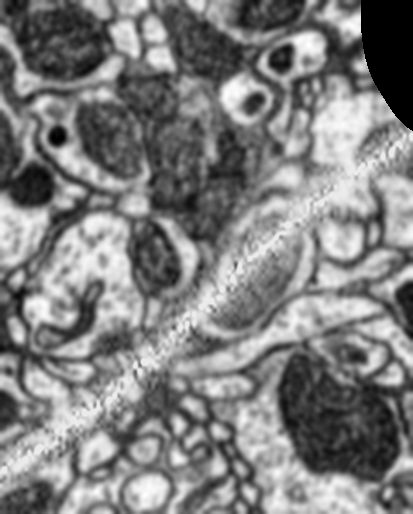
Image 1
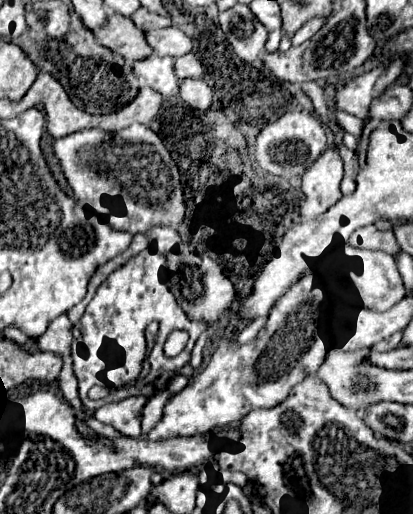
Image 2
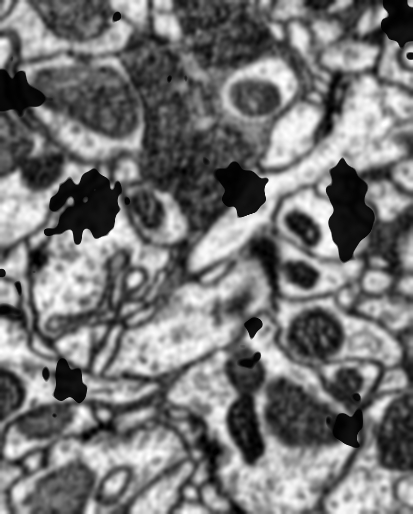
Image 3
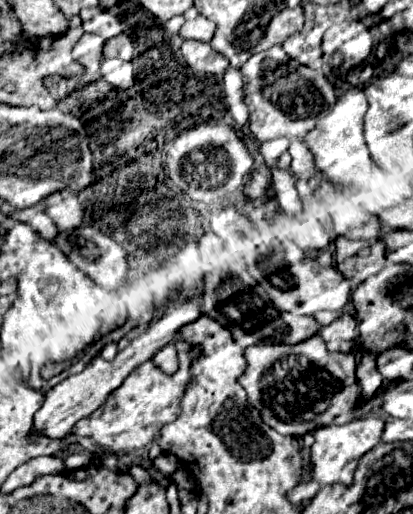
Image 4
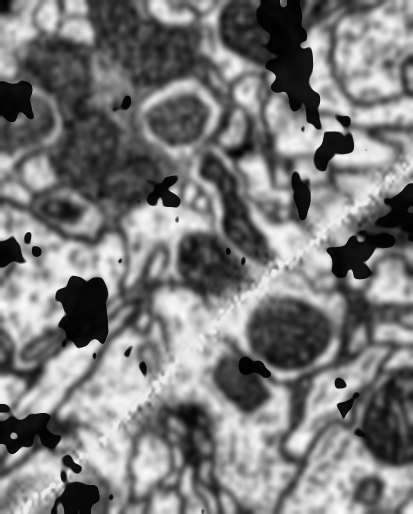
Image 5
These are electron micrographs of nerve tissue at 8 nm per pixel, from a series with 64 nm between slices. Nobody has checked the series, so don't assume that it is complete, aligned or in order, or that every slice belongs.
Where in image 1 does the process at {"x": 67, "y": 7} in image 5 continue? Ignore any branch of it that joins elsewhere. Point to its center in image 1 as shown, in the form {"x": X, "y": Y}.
{"x": 155, "y": 32}

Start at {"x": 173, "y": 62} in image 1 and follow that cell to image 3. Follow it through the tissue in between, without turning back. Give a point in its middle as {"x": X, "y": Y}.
{"x": 168, "y": 27}

